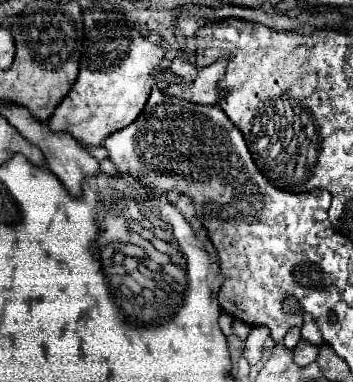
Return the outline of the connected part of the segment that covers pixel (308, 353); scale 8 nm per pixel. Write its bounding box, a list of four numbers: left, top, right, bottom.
[292,339,318,366]

